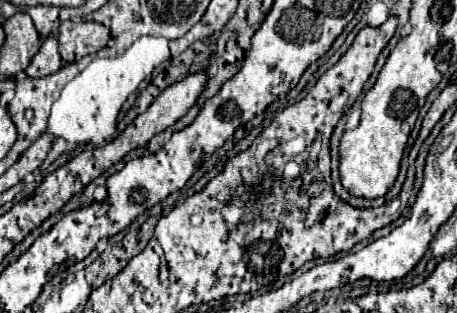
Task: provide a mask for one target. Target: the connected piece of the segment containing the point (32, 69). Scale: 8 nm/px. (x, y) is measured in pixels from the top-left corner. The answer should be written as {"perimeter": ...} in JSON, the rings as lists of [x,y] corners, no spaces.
{"perimeter":[[[45,38],[41,50],[35,54],[31,64],[27,66],[27,76],[31,78],[43,78],[49,74],[55,74],[61,68],[61,56],[57,50],[57,38]]]}

